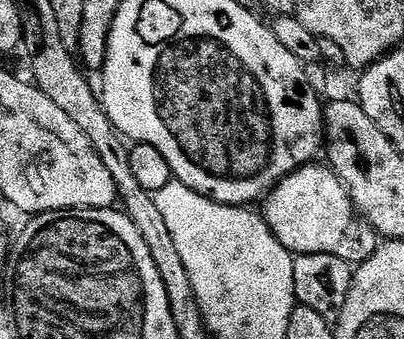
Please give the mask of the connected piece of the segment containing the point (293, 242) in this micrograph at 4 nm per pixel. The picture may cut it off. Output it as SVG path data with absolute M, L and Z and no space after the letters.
M322 164L301 166L293 170L287 178L281 178L273 190L265 195L264 201L268 203L268 217L274 220L270 226L272 232L284 244L284 248L294 255L328 253L349 264L361 264L371 257L374 244L366 240L362 234L357 234L358 226L356 211L350 194L338 177L333 176L330 184L324 184Z

